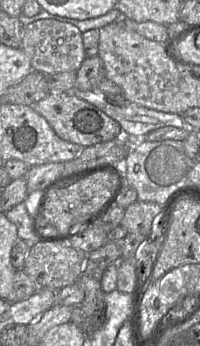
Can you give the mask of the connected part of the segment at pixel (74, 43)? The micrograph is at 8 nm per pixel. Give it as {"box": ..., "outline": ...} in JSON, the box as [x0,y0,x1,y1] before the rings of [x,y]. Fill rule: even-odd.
{"box":[22,19,86,75],"outline":[[[42,19],[24,26],[22,49],[34,71],[45,75],[76,72],[86,58],[82,32],[74,25],[61,21]]]}

